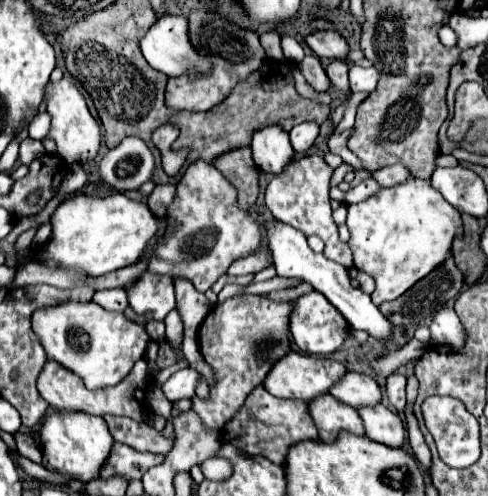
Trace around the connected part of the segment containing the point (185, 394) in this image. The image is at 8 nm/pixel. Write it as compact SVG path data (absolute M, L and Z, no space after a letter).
M184 368L172 374L170 380L162 386L162 390L170 402L176 402L180 398L192 398L200 378L202 374L198 374L194 368Z

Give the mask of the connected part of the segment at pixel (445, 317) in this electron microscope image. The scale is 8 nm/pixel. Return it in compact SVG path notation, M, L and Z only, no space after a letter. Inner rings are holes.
M444 306L430 324L432 344L450 344L450 346L464 346L466 332L454 312L452 306Z

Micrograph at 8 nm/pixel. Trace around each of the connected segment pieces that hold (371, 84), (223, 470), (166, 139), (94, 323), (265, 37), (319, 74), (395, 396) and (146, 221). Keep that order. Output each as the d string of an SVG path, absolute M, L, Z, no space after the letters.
M362 66L350 68L350 92L372 92L378 80L380 74L376 68L362 68Z
M208 458L206 462L202 462L202 472L206 476L206 480L226 480L232 476L232 464L226 458Z
M168 122L168 124L158 126L158 128L152 132L152 142L154 142L154 146L164 154L164 152L170 150L170 144L178 138L178 134L180 134L178 126L174 126L174 124Z
M66 302L62 306L36 310L32 330L38 336L46 356L82 378L86 388L96 390L118 384L140 360L150 344L144 326L130 322L122 312L108 312L96 302Z
M276 32L262 34L260 42L262 42L262 48L264 48L264 52L266 52L268 58L284 58L282 48L280 48L280 36Z
M306 56L302 62L300 62L300 70L304 74L304 78L308 80L308 84L312 84L312 88L316 92L328 92L330 88L330 80L318 60L318 56Z
M390 374L386 382L386 396L390 404L402 412L406 406L406 378L402 374Z
M88 194L72 196L56 208L50 222L52 232L44 246L46 258L60 268L78 268L88 276L102 276L134 264L158 230L158 220L148 206L134 202L124 194L112 194L106 198Z

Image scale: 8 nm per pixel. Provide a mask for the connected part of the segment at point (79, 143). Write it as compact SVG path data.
M62 78L60 82L46 86L46 98L48 98L46 108L52 116L52 128L48 136L56 140L57 153L60 158L68 163L67 165L86 164L94 160L100 150L100 126L92 118L80 90L68 78Z

